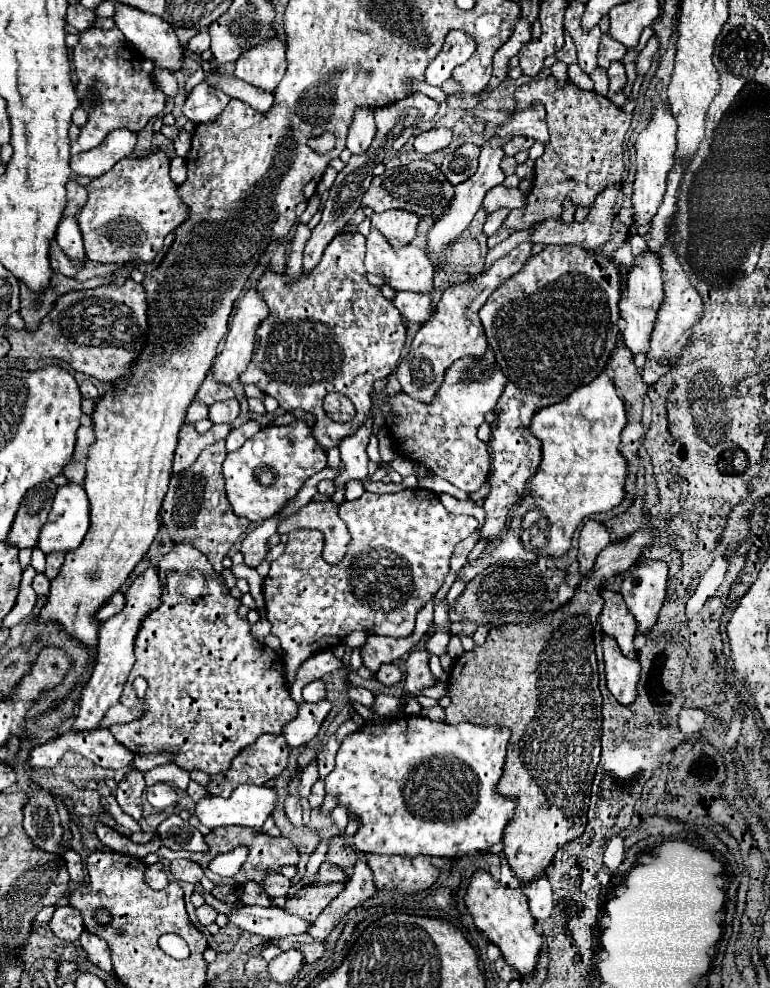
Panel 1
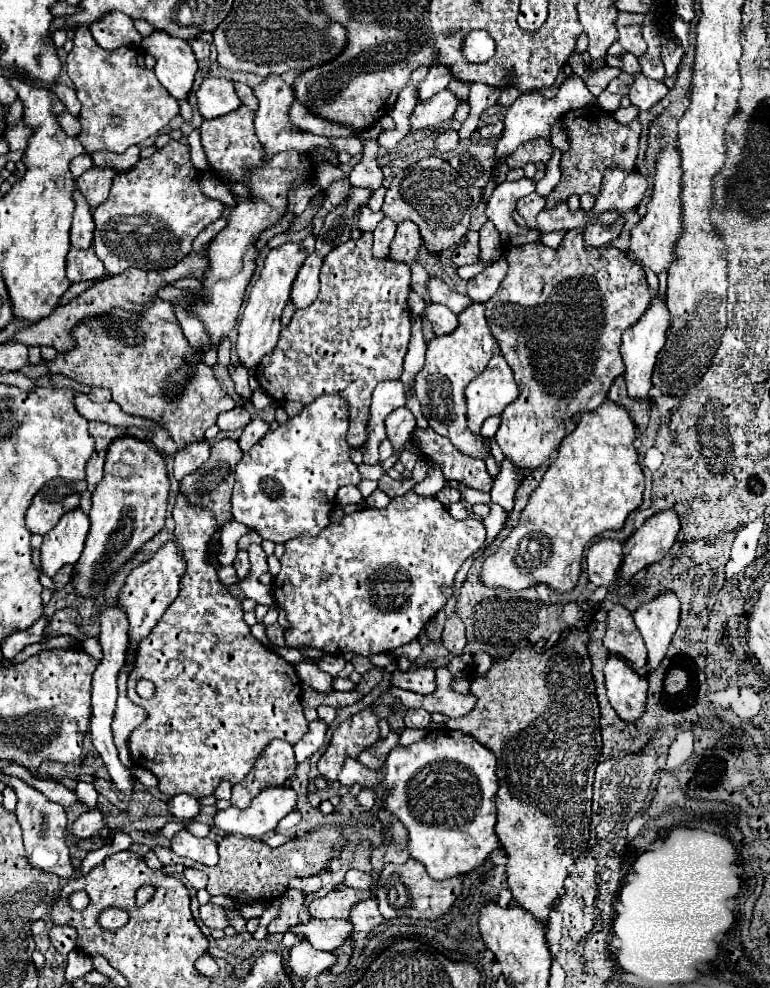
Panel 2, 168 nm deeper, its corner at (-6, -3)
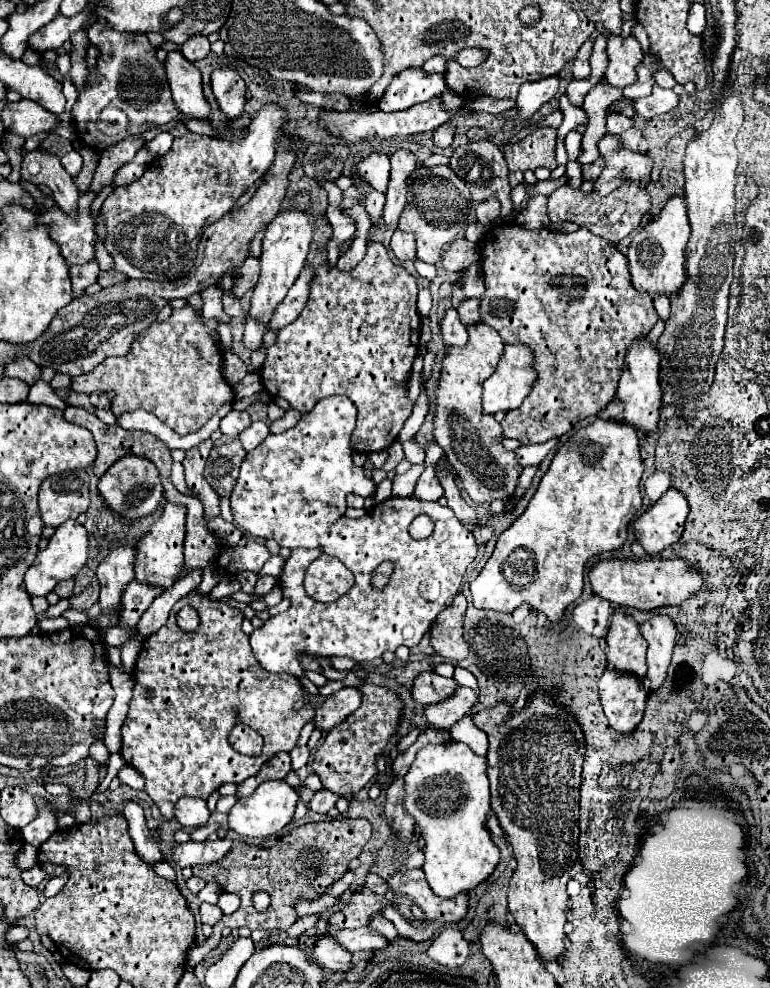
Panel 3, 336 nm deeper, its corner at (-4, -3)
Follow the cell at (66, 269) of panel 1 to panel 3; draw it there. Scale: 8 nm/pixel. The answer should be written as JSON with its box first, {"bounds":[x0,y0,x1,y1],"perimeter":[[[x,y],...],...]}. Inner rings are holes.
{"bounds":[69,260,99,298],"perimeter":[[[87,260],[85,264],[79,264],[79,266],[71,266],[69,268],[69,276],[71,276],[71,282],[73,282],[73,290],[75,290],[75,296],[79,298],[87,286],[95,284],[97,282],[97,276],[99,276],[99,264],[97,260]]]}

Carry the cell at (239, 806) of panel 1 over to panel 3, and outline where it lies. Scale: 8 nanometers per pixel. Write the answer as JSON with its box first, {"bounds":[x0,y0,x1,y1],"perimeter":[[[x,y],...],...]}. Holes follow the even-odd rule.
{"bounds":[229,780,299,838],"perimeter":[[[285,780],[265,782],[249,798],[237,800],[237,804],[229,812],[229,828],[239,836],[247,836],[247,838],[275,836],[283,826],[287,826],[293,820],[297,800],[299,800],[297,790],[291,788]]]}

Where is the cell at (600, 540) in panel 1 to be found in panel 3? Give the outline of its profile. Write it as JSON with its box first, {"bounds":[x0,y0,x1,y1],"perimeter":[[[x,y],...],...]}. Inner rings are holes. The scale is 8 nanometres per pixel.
{"bounds":[589,560,703,610],"perimeter":[[[599,560],[589,570],[589,582],[597,596],[619,604],[633,606],[637,610],[653,610],[667,604],[681,604],[685,598],[695,594],[703,580],[697,572],[689,570],[689,562],[685,560]]]}

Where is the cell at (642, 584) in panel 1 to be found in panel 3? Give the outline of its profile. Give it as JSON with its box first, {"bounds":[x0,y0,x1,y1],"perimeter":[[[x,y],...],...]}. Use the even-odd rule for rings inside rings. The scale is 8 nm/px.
{"bounds":[639,614,677,690],"perimeter":[[[653,614],[647,622],[643,622],[639,626],[639,630],[649,644],[647,678],[649,678],[651,690],[657,690],[667,676],[667,666],[671,662],[671,652],[673,652],[675,640],[677,640],[677,626],[669,616]]]}

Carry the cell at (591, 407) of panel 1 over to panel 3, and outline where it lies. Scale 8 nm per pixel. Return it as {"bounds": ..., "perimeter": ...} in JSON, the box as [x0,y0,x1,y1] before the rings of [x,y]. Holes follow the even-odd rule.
{"bounds":[471,418,643,622],"perimeter":[[[595,418],[589,426],[581,428],[577,434],[575,434],[577,440],[573,440],[575,444],[565,444],[557,450],[557,454],[553,456],[553,462],[549,466],[549,470],[543,474],[539,486],[537,486],[537,492],[533,494],[533,498],[529,500],[529,506],[525,508],[525,512],[499,536],[497,544],[495,544],[495,550],[493,550],[493,556],[487,560],[487,564],[483,566],[483,570],[477,574],[477,578],[471,582],[471,594],[473,594],[473,604],[477,608],[489,608],[489,610],[499,610],[499,612],[513,612],[521,602],[527,602],[533,610],[537,612],[545,612],[547,618],[551,622],[559,622],[561,616],[563,616],[563,610],[575,602],[581,592],[583,592],[583,570],[585,570],[585,564],[591,556],[595,554],[601,554],[601,552],[609,552],[609,550],[617,550],[623,546],[625,538],[627,538],[627,526],[631,522],[631,518],[637,514],[637,510],[641,508],[641,492],[639,492],[639,480],[641,480],[641,474],[643,474],[643,460],[639,456],[639,440],[637,440],[637,434],[635,434],[635,428],[629,428],[629,424],[623,424],[623,422],[617,422],[617,420],[603,420],[603,418]]]}

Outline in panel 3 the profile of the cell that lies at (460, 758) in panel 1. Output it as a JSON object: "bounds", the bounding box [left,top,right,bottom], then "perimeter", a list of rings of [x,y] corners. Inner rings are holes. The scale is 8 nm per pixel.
{"bounds":[403,740,499,898],"perimeter":[[[453,740],[449,744],[447,742],[429,744],[421,748],[409,772],[405,774],[403,804],[405,804],[405,810],[413,816],[415,824],[419,826],[419,834],[423,838],[423,854],[425,854],[423,872],[427,876],[431,890],[437,896],[449,898],[449,896],[455,896],[457,892],[467,892],[495,870],[499,862],[499,848],[493,844],[491,834],[487,830],[487,816],[491,812],[487,756],[479,756],[467,744],[453,742]]]}

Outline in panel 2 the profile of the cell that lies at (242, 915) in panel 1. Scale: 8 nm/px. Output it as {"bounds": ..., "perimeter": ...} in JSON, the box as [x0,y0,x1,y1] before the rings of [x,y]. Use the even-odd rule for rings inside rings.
{"bounds":[291,918,353,952],"perimeter":[[[311,918],[309,922],[293,926],[291,930],[305,936],[305,940],[309,944],[315,944],[315,948],[333,952],[351,938],[353,924],[349,924],[349,920],[315,920],[315,918]]]}

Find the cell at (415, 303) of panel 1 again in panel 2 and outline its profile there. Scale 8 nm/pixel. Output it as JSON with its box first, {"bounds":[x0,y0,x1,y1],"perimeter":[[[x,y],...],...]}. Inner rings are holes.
{"bounds":[423,304,459,336],"perimeter":[[[431,304],[431,306],[427,306],[425,312],[423,312],[423,318],[427,318],[433,324],[433,332],[437,336],[451,334],[459,326],[457,316],[449,308],[445,308],[443,304]]]}

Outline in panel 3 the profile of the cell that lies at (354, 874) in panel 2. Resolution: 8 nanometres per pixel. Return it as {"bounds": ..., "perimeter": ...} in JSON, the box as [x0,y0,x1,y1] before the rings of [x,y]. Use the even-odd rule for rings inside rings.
{"bounds":[363,874,387,894],"perimeter":[[[367,874],[363,888],[371,890],[375,894],[385,894],[387,892],[387,882],[381,876],[377,876],[377,874]]]}

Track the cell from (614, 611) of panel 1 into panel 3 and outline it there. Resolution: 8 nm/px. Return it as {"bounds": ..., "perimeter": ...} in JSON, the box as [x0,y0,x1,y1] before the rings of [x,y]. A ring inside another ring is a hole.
{"bounds":[607,608,647,678],"perimeter":[[[617,608],[607,632],[607,660],[621,672],[643,678],[647,674],[645,654],[647,642],[639,632],[639,624],[623,608]]]}

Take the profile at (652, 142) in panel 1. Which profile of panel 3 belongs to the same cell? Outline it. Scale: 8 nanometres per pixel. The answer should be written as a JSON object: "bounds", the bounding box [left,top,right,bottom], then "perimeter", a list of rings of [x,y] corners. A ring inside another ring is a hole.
{"bounds":[627,196,689,294],"perimeter":[[[671,196],[659,216],[649,220],[641,230],[635,232],[635,238],[629,244],[627,260],[631,282],[637,290],[655,294],[655,292],[675,292],[681,288],[685,280],[685,244],[689,240],[689,220],[687,220],[687,206],[683,196]]]}

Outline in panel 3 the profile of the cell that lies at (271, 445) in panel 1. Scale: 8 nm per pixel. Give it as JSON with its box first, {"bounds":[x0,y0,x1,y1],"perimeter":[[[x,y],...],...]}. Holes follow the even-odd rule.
{"bounds":[231,396,377,550],"perimeter":[[[327,396],[321,398],[311,412],[303,414],[293,428],[281,434],[269,434],[257,448],[247,452],[237,484],[231,492],[231,512],[235,524],[251,536],[275,540],[279,546],[287,546],[290,550],[329,546],[335,536],[335,529],[331,529],[333,522],[346,516],[347,494],[351,492],[367,498],[377,490],[377,484],[369,480],[363,468],[355,466],[351,460],[353,452],[349,452],[349,440],[355,428],[355,418],[357,408],[347,396]]]}

